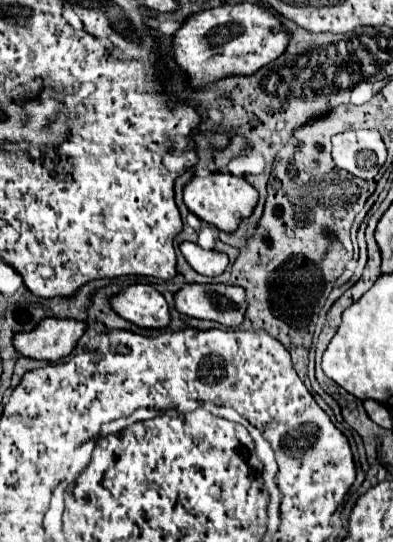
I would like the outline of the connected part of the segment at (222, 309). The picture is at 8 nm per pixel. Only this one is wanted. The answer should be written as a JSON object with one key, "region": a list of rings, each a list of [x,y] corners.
{"region":[[[185,284],[173,294],[175,308],[191,318],[215,320],[237,328],[245,316],[245,290],[233,284]]]}

